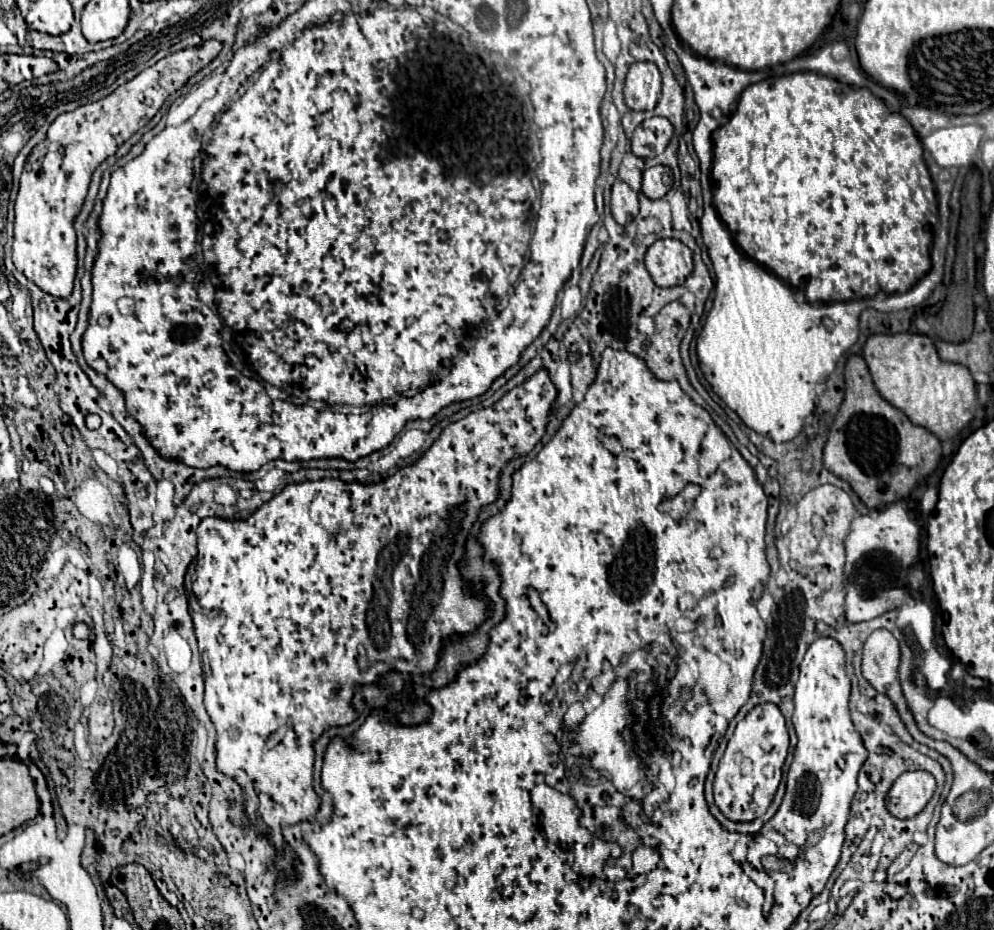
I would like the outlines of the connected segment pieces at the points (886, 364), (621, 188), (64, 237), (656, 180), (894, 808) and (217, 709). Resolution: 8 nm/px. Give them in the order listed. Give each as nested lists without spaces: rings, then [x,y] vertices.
[[[875,333],[867,339],[863,357],[881,397],[901,409],[915,425],[935,433],[941,441],[955,437],[973,419],[977,391],[971,371],[961,363],[943,361],[931,337],[919,333]]]
[[[617,179],[613,183],[613,191],[611,191],[611,213],[613,213],[613,219],[619,225],[631,223],[637,217],[637,213],[639,213],[637,193],[627,183],[623,183],[621,179]]]
[[[207,39],[197,47],[187,47],[177,53],[171,53],[169,57],[163,57],[155,65],[143,69],[137,77],[131,81],[119,85],[111,95],[77,107],[75,111],[61,113],[49,127],[47,137],[41,141],[41,145],[35,145],[33,153],[27,157],[25,171],[19,179],[19,193],[15,199],[15,241],[13,241],[13,263],[17,271],[21,271],[27,279],[33,279],[33,283],[57,297],[67,299],[73,293],[75,275],[77,275],[77,235],[75,235],[75,217],[79,215],[83,201],[87,197],[91,175],[93,171],[109,157],[115,155],[121,143],[125,143],[137,129],[141,129],[145,123],[153,119],[153,115],[159,111],[163,101],[181,89],[189,77],[193,77],[197,71],[207,67],[223,49],[223,43],[217,39]]]
[[[655,165],[651,169],[643,171],[643,195],[649,199],[661,199],[665,197],[673,184],[672,172],[665,165]]]
[[[927,771],[903,773],[887,793],[887,809],[899,819],[911,819],[923,811],[935,793],[935,779]]]
[[[543,367],[535,375],[527,377],[521,385],[507,391],[497,403],[491,407],[479,409],[447,425],[439,439],[409,467],[399,469],[395,475],[379,483],[363,485],[359,481],[341,481],[341,479],[319,479],[319,481],[303,481],[303,483],[289,483],[283,487],[279,495],[263,503],[255,509],[247,519],[223,519],[223,517],[205,517],[197,527],[197,557],[191,561],[187,575],[185,575],[185,589],[189,593],[189,615],[195,625],[195,637],[199,641],[199,653],[203,663],[205,675],[205,709],[217,729],[215,741],[215,765],[217,771],[233,777],[239,787],[243,789],[245,799],[245,813],[249,817],[251,827],[257,835],[263,835],[275,851],[275,869],[285,875],[289,881],[297,879],[295,865],[299,857],[283,839],[283,827],[301,821],[315,821],[315,815],[321,807],[321,797],[313,791],[313,761],[315,749],[313,743],[333,725],[349,725],[359,717],[359,711],[351,705],[353,695],[359,685],[379,685],[383,675],[389,671],[409,673],[409,675],[429,675],[441,655],[441,649],[449,643],[451,635],[469,635],[477,627],[485,623],[489,617],[487,603],[483,603],[481,595],[467,595],[467,591],[483,591],[481,581],[469,583],[459,573],[461,561],[465,557],[465,543],[467,535],[477,521],[481,507],[499,499],[499,479],[503,467],[521,455],[533,451],[533,447],[541,441],[547,431],[547,423],[553,415],[557,399],[557,387],[549,377],[549,371]]]

